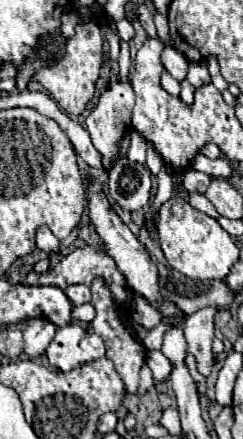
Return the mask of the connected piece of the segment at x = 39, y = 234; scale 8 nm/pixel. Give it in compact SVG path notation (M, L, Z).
M40 227L36 231L36 245L44 253L54 253L60 247L60 239L48 227Z

